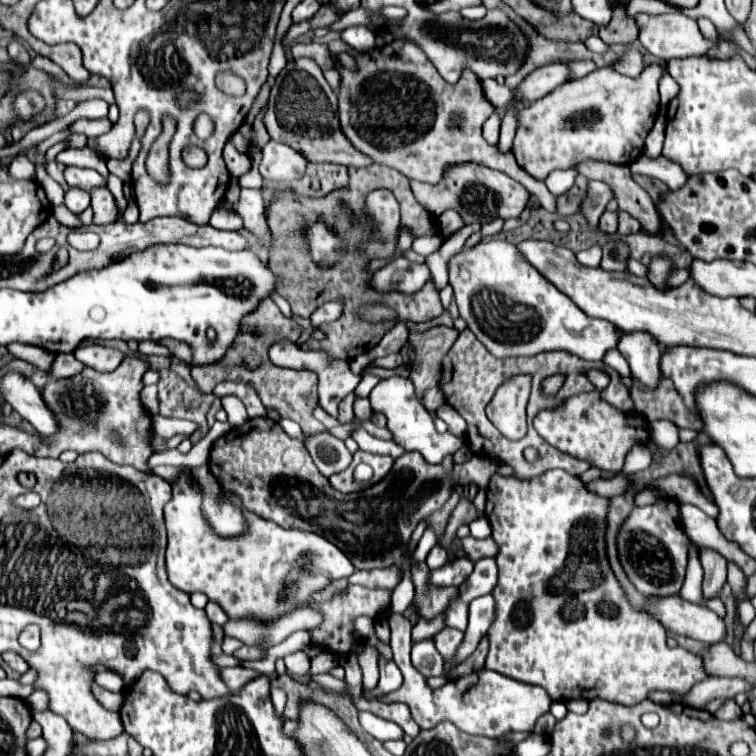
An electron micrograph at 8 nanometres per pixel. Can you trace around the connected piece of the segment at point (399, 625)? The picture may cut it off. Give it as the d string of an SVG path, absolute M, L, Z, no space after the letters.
M402 557L401 569L404 577L400 585L394 589L392 605L390 605L392 615L388 617L390 629L392 629L390 647L394 653L394 663L400 667L400 671L404 675L404 685L396 691L396 699L406 703L412 709L412 719L420 725L420 729L432 729L442 721L450 721L450 723L456 723L456 727L460 731L470 733L470 735L482 735L482 737L502 737L512 731L532 731L536 719L542 713L546 713L552 703L550 695L538 685L514 681L514 679L494 673L490 669L478 669L472 675L468 675L466 689L460 689L458 681L448 681L446 685L442 685L438 689L432 689L426 683L426 677L422 677L422 673L410 661L412 623L404 617L404 611L414 601L414 585L406 557Z

